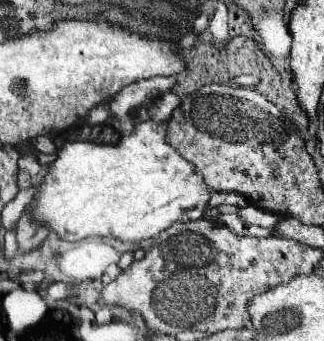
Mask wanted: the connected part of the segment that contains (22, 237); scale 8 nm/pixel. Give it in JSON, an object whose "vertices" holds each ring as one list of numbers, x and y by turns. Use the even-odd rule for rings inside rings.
{"vertices":[[23,211,19,223,17,223,17,249,21,253,29,253,33,249,37,249,45,239,47,239,49,231,43,227,35,227,31,225,27,211]]}

